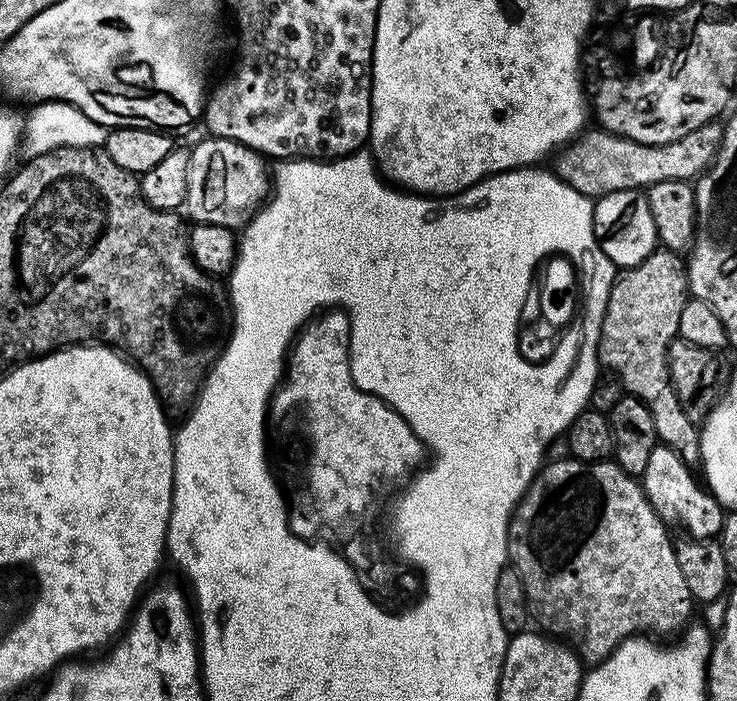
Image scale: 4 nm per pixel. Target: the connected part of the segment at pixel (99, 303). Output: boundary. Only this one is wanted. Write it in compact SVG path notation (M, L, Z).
M59 146L53 149L53 154L56 156L56 336L53 349L59 350L69 346L75 346L77 344L87 344L89 342L99 342L105 346L111 346L121 353L127 354L139 367L142 369L145 376L156 385L157 389L161 393L164 392L176 392L181 388L184 392L195 393L198 385L204 380L206 373L213 365L213 361L218 356L218 344L216 348L216 335L220 332L220 315L225 315L226 312L226 292L223 287L220 288L215 279L209 276L207 272L203 272L199 266L197 266L195 260L192 258L191 251L188 247L188 232L184 224L180 221L180 212L173 210L170 212L164 212L160 208L154 208L147 200L144 199L143 195L138 191L138 184L136 188L137 177L132 174L126 174L122 170L122 166L118 166L118 162L114 162L109 158L108 153L101 150L99 147L96 148L66 148L70 146Z

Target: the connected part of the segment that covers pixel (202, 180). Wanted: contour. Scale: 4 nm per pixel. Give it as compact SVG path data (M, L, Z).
M219 138L207 139L197 146L196 152L194 148L188 170L188 179L195 188L194 196L200 200L207 196L212 199L209 204L197 206L195 219L206 224L239 229L267 201L270 195L270 168L264 165L266 160L261 153L245 144Z

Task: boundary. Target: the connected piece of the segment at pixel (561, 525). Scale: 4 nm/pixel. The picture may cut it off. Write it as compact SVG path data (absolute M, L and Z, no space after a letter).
M575 458L567 459L556 460L553 464L545 463L532 479L532 485L528 488L527 494L516 505L516 510L512 513L512 521L508 523L508 555L511 567L516 567L515 575L524 583L531 615L535 619L536 616L540 619L541 626L539 627L547 630L553 637L571 645L581 661L595 666L601 660L605 660L623 640L627 640L630 636L660 634L656 632L677 631L676 633L679 633L689 623L687 620L692 616L694 599L687 588L686 579L682 576L681 567L678 566L674 540L668 537L669 529L646 498L643 483L637 477L622 471L619 464L611 459L595 462L585 462Z

